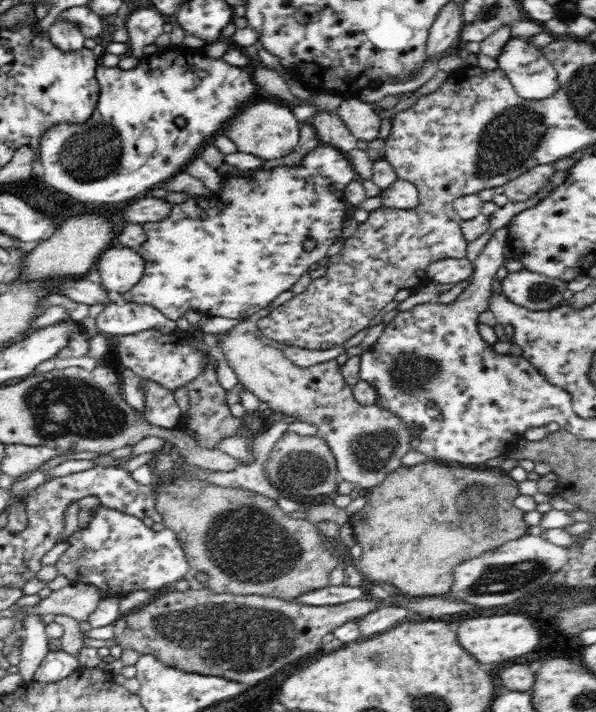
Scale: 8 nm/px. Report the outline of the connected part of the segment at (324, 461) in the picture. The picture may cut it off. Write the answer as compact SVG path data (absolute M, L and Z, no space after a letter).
M286 431L274 443L264 464L266 476L284 498L301 502L304 509L324 502L334 502L338 484L343 481L337 469L337 460L324 437L306 436Z

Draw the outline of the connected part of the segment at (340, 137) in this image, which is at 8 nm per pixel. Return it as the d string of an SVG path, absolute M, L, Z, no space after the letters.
M318 112L311 119L313 128L316 129L321 144L348 154L356 148L358 139L350 133L350 130L334 112Z

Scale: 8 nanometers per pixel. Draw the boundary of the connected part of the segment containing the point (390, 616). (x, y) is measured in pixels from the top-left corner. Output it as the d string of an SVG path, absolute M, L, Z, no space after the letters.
M387 605L356 621L359 624L361 636L374 636L398 626L400 622L406 620L406 616L408 612L404 610L404 606Z

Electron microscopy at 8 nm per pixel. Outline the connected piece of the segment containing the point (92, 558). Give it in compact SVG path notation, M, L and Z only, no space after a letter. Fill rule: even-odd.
M102 503L94 507L89 515L90 519L86 526L78 527L62 540L68 543L68 547L55 562L55 571L57 576L64 578L65 583L91 584L96 587L102 598L114 596L120 599L136 590L146 590L152 595L161 593L171 589L175 582L183 580L188 572L189 564L175 532L167 528L159 532L153 531L146 527L138 517L104 507Z

